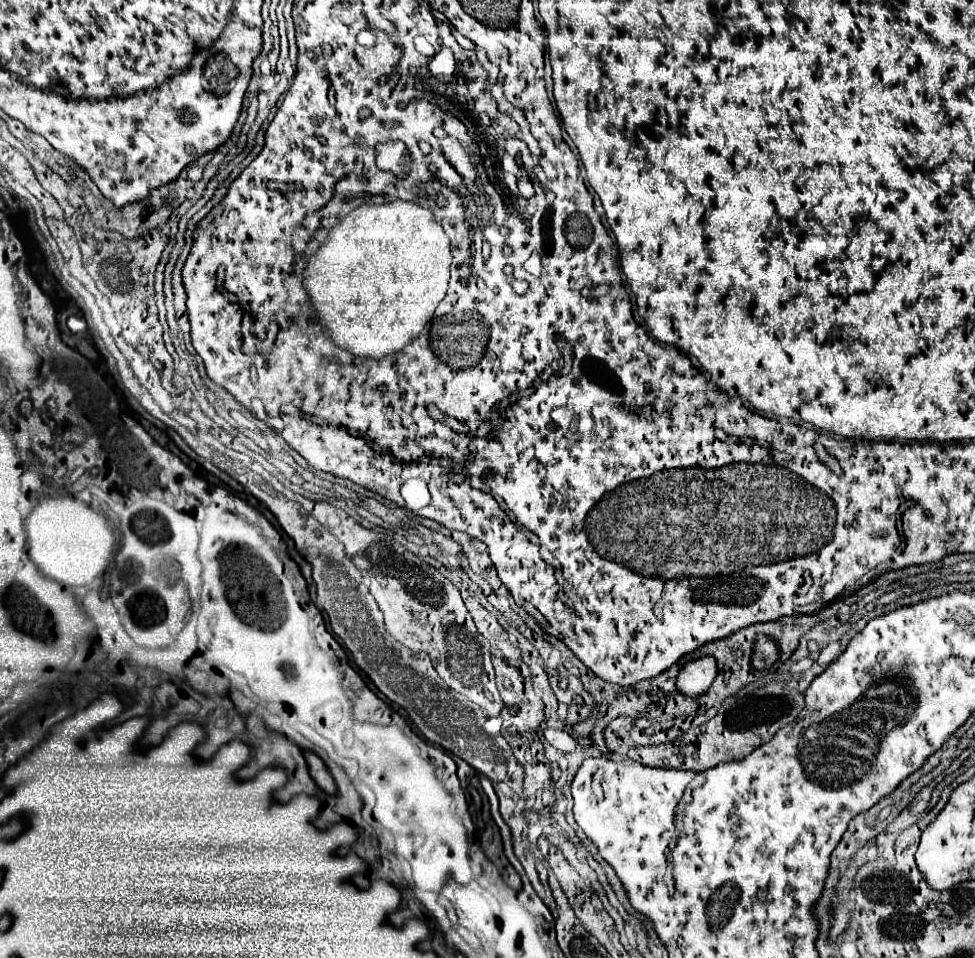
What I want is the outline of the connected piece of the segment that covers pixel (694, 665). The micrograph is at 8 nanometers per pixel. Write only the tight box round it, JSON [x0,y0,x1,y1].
[677,657,717,697]

